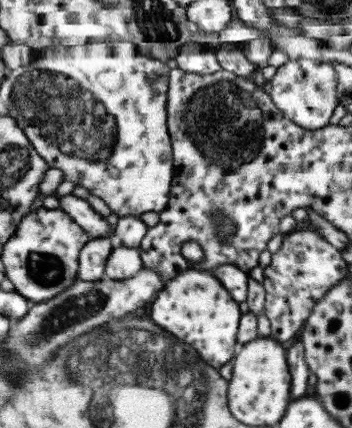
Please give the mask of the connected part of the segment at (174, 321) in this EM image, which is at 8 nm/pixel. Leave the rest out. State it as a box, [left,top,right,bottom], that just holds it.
[152,269,243,368]

